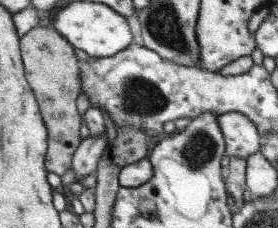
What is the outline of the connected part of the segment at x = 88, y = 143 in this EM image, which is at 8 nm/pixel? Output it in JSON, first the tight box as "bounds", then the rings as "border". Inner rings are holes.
{"bounds":[72,132,108,190],"border":[[[106,132],[96,136],[96,138],[92,138],[90,135],[82,140],[73,160],[72,169],[77,177],[76,184],[72,187],[73,190],[78,190],[80,180],[96,173],[100,165],[100,158],[108,148],[108,144]]]}

